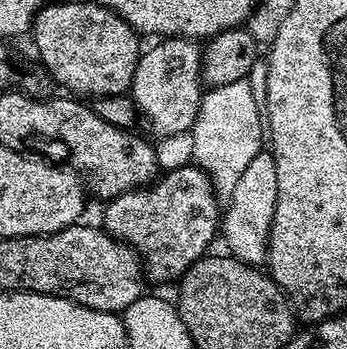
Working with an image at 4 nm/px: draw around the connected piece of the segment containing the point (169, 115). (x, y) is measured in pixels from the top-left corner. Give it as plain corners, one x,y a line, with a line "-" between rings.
166,37
142,52
137,61
131,96
143,121
161,137
172,133
188,134
200,111
203,94
201,79
202,46
187,37

